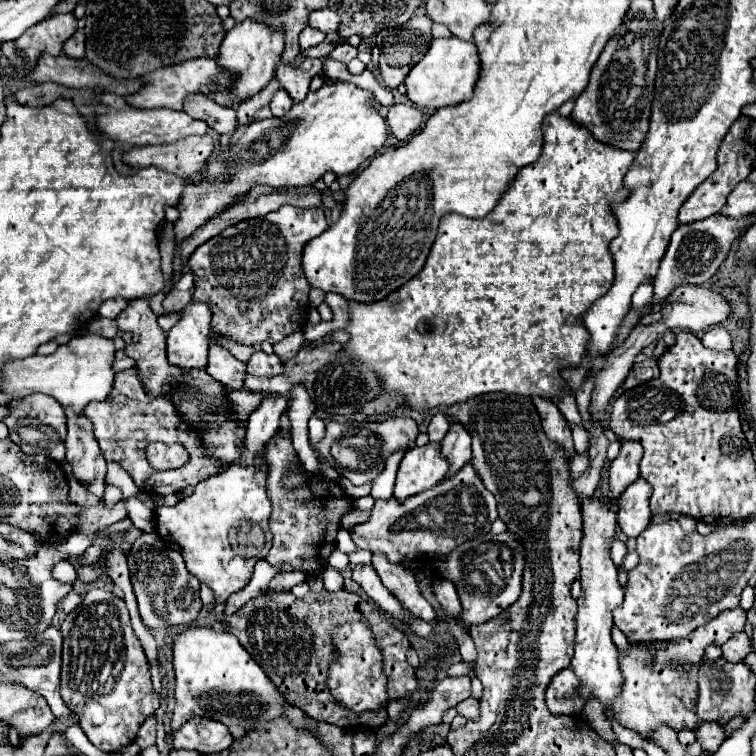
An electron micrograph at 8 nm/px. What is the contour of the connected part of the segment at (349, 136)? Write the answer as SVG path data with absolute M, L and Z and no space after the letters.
M330 82L324 84L316 92L308 92L306 100L294 104L286 116L282 118L266 118L266 120L254 120L244 134L230 144L230 150L222 150L216 146L216 150L210 154L210 160L206 162L206 168L202 170L202 184L186 188L182 192L182 200L178 204L180 220L174 224L176 242L182 240L182 236L190 236L198 224L204 224L210 220L210 216L216 216L226 208L226 204L234 204L234 200L240 200L250 192L256 184L266 186L306 186L314 184L318 178L324 176L324 172L332 170L336 176L352 174L356 172L370 156L374 156L388 138L388 128L384 122L384 116L380 110L372 104L374 94L372 90L362 90L352 82Z

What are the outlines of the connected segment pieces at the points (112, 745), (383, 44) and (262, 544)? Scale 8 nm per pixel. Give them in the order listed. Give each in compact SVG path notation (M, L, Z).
M88 592L84 602L62 620L62 676L64 704L78 716L88 740L102 752L118 752L130 746L138 728L158 710L158 696L150 682L148 660L130 626L122 598L106 592Z
M412 16L406 24L402 24L402 28L386 28L384 32L376 34L376 44L380 48L380 74L388 88L394 90L404 82L406 74L400 76L400 68L410 70L426 54L426 48L430 44L430 26L432 20L428 16Z
M284 394L266 396L250 414L246 424L246 456L242 456L238 464L230 464L222 472L202 480L194 494L182 498L176 506L158 506L154 510L156 532L162 538L170 534L186 562L186 568L214 592L216 604L224 604L232 592L242 590L250 582L256 560L264 558L270 550L266 468L254 460L254 452L262 452L262 444L274 436L286 406L288 402Z

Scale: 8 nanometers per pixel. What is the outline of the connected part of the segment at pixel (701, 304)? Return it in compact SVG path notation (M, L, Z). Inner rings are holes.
M678 284L662 304L662 322L670 330L704 332L706 328L726 320L728 302L702 286Z

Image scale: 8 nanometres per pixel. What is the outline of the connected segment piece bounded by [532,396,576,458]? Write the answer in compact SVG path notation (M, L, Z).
M532 396L532 402L540 414L542 428L544 428L544 434L548 436L548 440L556 442L564 450L566 458L574 456L576 450L572 444L572 432L570 432L570 426L566 424L564 416L558 412L558 406L552 400L544 400L540 396Z

